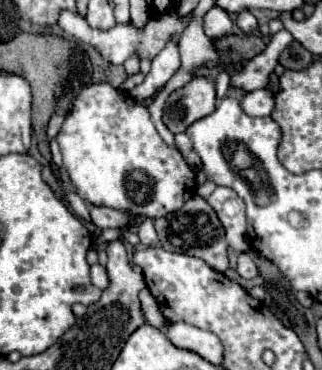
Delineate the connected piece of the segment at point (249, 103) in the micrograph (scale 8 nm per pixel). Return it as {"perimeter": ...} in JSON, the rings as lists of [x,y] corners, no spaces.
{"perimeter":[[[253,90],[247,92],[241,100],[239,100],[241,108],[245,114],[249,116],[269,116],[271,110],[275,108],[275,98],[269,90]]]}

